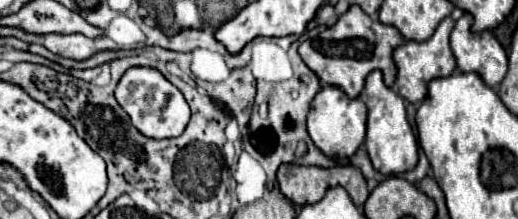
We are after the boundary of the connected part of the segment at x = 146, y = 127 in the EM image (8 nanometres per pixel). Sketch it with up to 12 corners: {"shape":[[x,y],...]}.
{"shape":[[134,66],[116,100],[148,138],[180,136],[182,92],[156,68]]}

